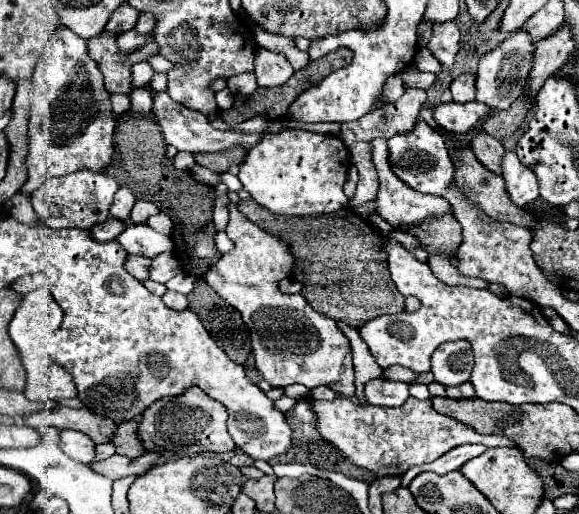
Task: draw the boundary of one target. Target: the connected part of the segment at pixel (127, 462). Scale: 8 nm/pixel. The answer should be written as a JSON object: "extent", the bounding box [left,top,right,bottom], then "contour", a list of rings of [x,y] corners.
{"extent":[90,452,160,480],"contour":[[[144,452],[142,458],[136,458],[136,460],[114,454],[102,462],[92,462],[90,468],[110,480],[118,480],[118,478],[126,478],[126,476],[140,476],[146,470],[150,470],[158,460],[160,460],[160,456],[156,452]]]}

